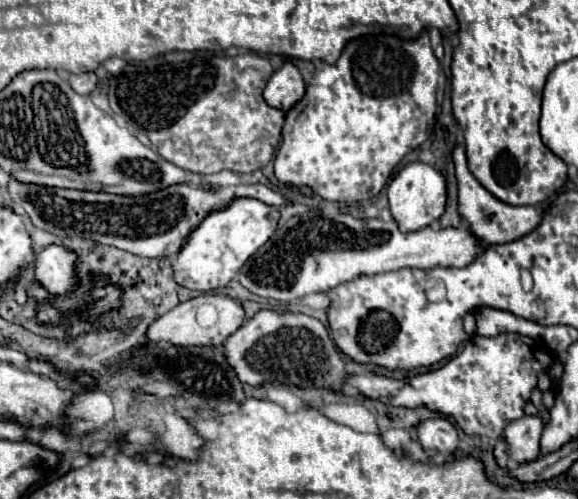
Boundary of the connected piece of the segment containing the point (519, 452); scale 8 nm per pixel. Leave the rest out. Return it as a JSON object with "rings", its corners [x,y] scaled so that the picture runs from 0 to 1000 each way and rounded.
{"rings":[[[907,834],[872,862],[872,878],[882,890],[882,918],[893,930],[924,926],[934,918],[934,870],[938,842],[934,834]]]}

